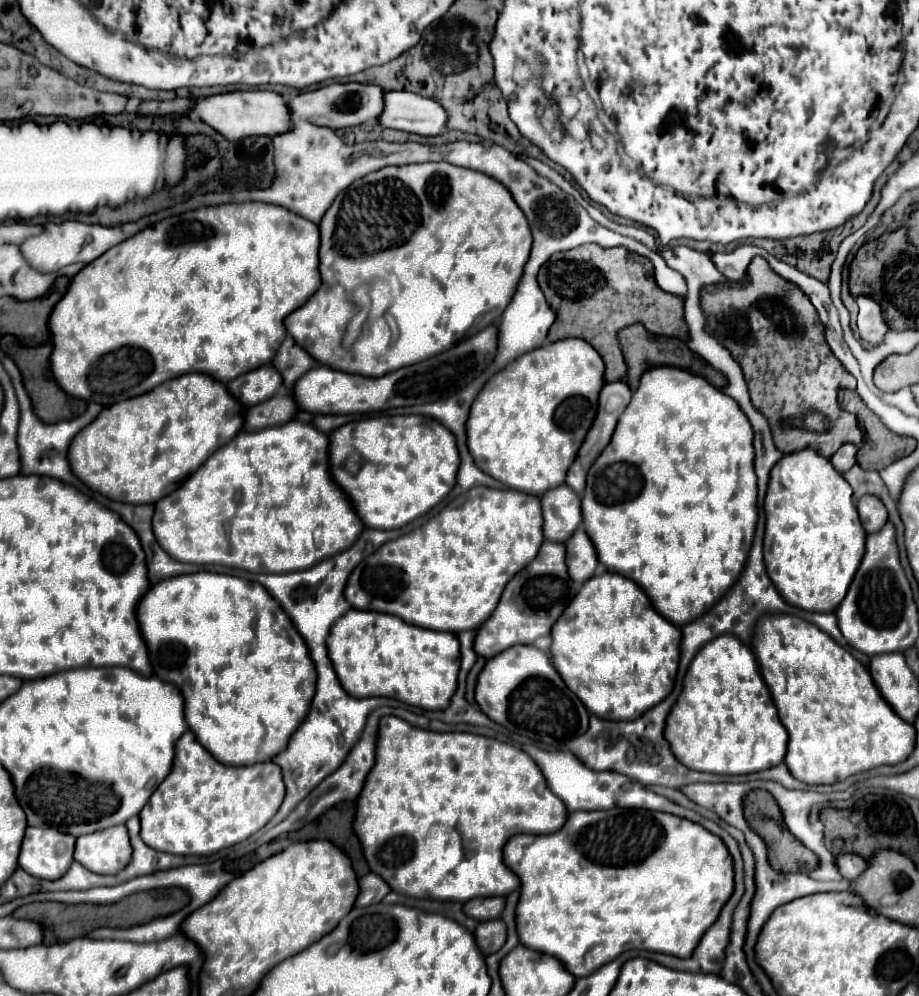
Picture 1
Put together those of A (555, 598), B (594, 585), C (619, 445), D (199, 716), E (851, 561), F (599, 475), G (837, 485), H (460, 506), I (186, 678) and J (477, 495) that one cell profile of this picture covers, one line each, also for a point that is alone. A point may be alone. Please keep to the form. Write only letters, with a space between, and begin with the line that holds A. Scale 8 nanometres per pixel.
A
B
C F
D I
E G
H J

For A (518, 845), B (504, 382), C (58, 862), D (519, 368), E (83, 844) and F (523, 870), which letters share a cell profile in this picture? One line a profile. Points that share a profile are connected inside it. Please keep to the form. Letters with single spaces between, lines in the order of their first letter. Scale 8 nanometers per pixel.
A F
B D
C
E

